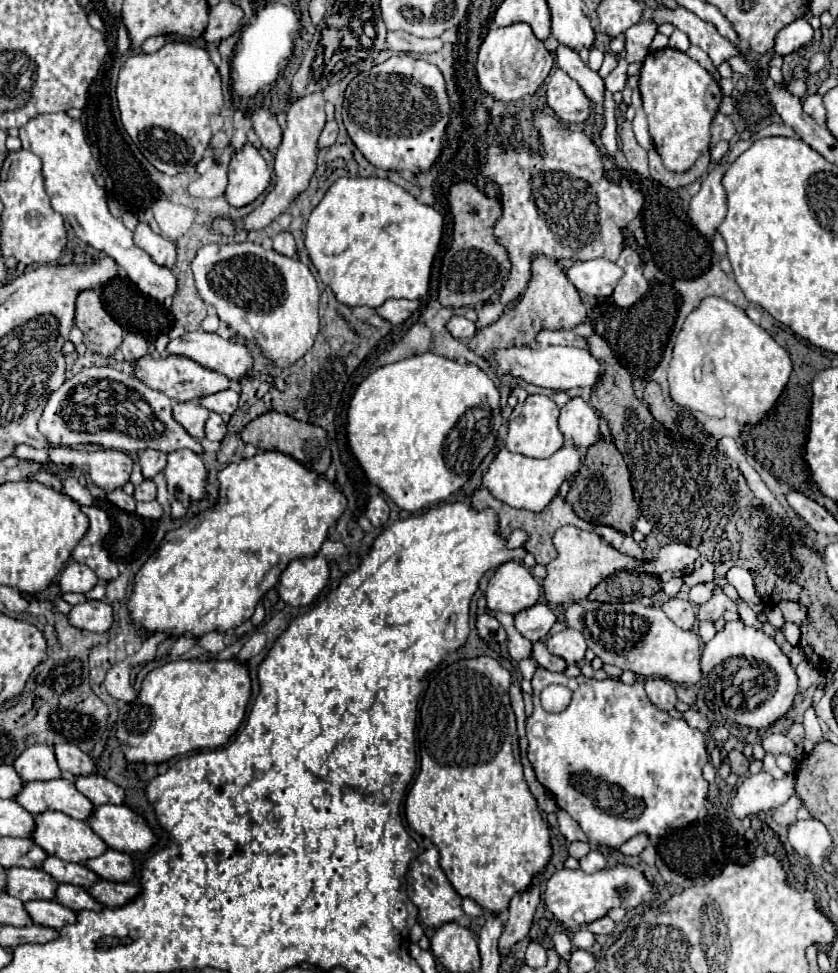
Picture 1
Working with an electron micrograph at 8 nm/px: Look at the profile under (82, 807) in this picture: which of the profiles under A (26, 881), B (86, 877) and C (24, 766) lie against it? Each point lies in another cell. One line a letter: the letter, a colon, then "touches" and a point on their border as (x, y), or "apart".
A: apart
B: apart
C: touches (42, 780)

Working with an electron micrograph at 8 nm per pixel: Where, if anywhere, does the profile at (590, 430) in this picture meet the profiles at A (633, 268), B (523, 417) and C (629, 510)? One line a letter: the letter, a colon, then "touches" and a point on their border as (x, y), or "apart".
A: apart
B: touches (559, 425)
C: touches (594, 444)

